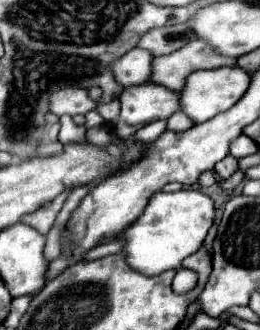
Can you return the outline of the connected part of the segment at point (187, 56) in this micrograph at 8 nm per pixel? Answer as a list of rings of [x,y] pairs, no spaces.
[[[191,40],[189,44],[185,44],[185,48],[179,48],[169,56],[155,56],[149,82],[161,84],[169,90],[179,92],[189,72],[195,72],[201,68],[233,66],[233,64],[235,64],[235,58],[225,58],[215,54],[203,40]]]

